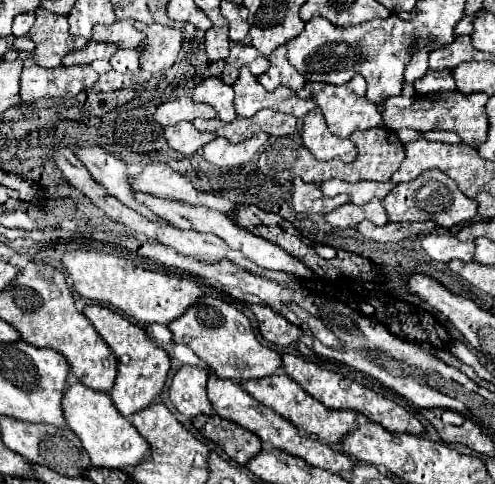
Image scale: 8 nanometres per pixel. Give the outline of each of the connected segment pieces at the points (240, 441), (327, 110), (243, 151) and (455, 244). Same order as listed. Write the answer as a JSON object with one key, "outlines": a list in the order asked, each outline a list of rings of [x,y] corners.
{"outlines":[[[[199,415],[193,419],[193,425],[203,437],[217,443],[239,465],[247,465],[251,457],[261,453],[261,441],[255,433],[219,415],[213,415],[213,417]]],[[[355,75],[349,83],[341,85],[341,87],[335,87],[335,85],[327,85],[327,83],[315,83],[315,81],[307,81],[303,85],[303,89],[297,91],[297,95],[301,99],[311,99],[315,101],[315,105],[323,111],[325,115],[325,121],[329,125],[329,131],[341,139],[347,139],[351,133],[355,131],[367,131],[367,129],[373,129],[373,127],[383,127],[383,119],[381,115],[377,113],[377,105],[373,105],[367,95],[367,83],[363,77]]],[[[257,133],[255,137],[243,141],[243,143],[229,143],[223,137],[213,139],[211,143],[207,143],[203,147],[203,159],[209,161],[215,167],[231,167],[231,165],[245,165],[249,163],[255,153],[259,151],[259,147],[267,141],[265,133]]],[[[427,235],[421,241],[427,255],[439,263],[449,263],[451,259],[461,259],[465,263],[473,261],[475,243],[463,243],[453,235]]]]}

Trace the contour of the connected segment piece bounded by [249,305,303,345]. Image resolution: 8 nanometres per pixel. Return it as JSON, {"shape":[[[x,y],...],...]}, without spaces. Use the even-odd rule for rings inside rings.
{"shape":[[[251,305],[249,309],[255,313],[255,317],[259,321],[259,331],[261,331],[263,339],[271,341],[273,345],[291,345],[301,339],[303,329],[289,323],[279,313],[273,313],[267,305]]]}

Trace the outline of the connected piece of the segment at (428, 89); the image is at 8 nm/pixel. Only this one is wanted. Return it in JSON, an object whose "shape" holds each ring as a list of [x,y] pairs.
{"shape":[[[427,69],[427,73],[413,83],[413,87],[417,93],[425,95],[425,93],[437,93],[437,91],[455,91],[457,83],[451,69],[443,69],[443,71]]]}

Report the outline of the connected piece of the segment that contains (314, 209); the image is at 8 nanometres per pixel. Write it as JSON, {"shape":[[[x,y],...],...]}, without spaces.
{"shape":[[[295,179],[293,181],[293,209],[297,213],[329,213],[335,207],[343,205],[343,197],[329,199],[321,193],[319,185],[315,183],[305,183]]]}

